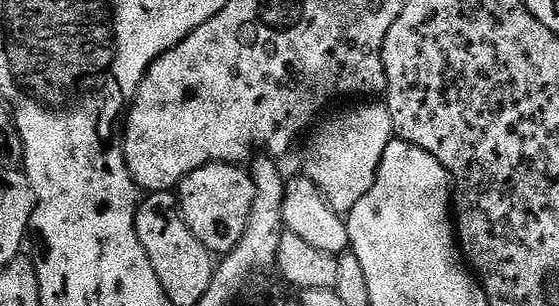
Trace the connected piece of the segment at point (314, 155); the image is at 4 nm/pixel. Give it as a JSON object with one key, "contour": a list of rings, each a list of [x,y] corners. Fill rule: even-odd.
{"contour":[[[386,104],[356,105],[359,106],[349,110],[348,113],[339,113],[331,118],[328,116],[310,134],[311,142],[307,145],[305,175],[319,188],[323,198],[341,215],[346,215],[353,207],[357,207],[357,203],[361,203],[369,187],[373,187],[379,164],[385,155],[385,147],[389,147],[395,131]]]}

